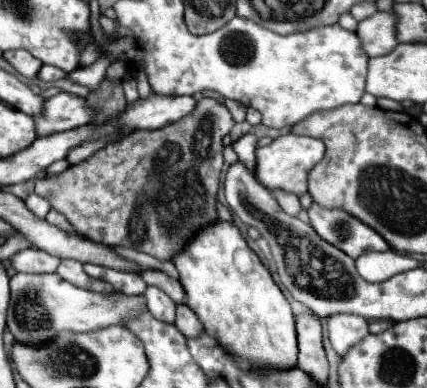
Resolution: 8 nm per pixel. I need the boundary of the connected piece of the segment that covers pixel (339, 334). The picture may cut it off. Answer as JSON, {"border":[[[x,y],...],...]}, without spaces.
{"border":[[[349,313],[327,317],[327,327],[329,327],[329,341],[339,355],[345,355],[349,347],[353,347],[357,341],[363,339],[363,335],[369,333],[367,321],[359,315]]]}

